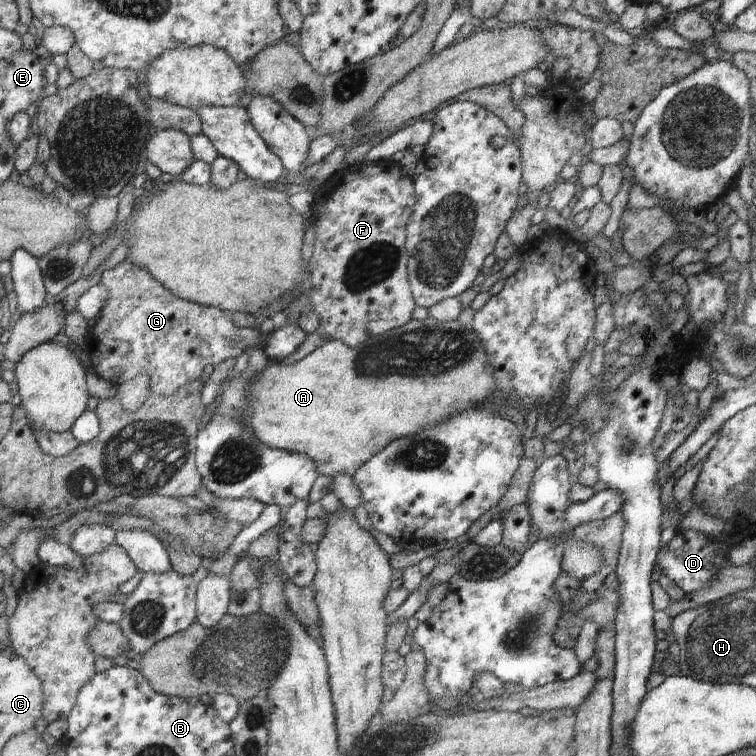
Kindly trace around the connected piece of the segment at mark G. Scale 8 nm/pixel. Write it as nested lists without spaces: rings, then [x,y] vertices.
[[[126,258],[124,259],[122,262],[119,262],[116,266],[114,266],[114,268],[111,269],[106,269],[100,279],[100,283],[104,285],[106,288],[108,288],[108,299],[105,301],[104,306],[101,308],[101,311],[98,314],[98,318],[96,320],[96,323],[94,325],[94,327],[88,331],[88,334],[86,336],[86,341],[87,341],[87,349],[90,352],[91,358],[92,358],[92,369],[96,372],[95,374],[98,375],[99,377],[102,377],[104,380],[107,380],[108,382],[111,382],[113,385],[118,386],[119,384],[122,384],[123,382],[126,382],[128,379],[134,378],[135,376],[141,375],[141,374],[148,374],[149,376],[149,390],[150,393],[154,393],[155,395],[162,395],[162,396],[168,396],[171,394],[174,394],[174,392],[176,392],[181,386],[184,386],[187,382],[196,380],[198,378],[200,378],[200,374],[202,374],[202,372],[204,372],[204,368],[206,368],[206,366],[208,366],[208,364],[210,364],[210,366],[214,366],[217,364],[220,364],[221,362],[224,362],[224,360],[228,359],[228,358],[236,358],[237,356],[240,356],[240,354],[242,354],[242,352],[247,352],[249,351],[250,353],[250,349],[253,346],[261,346],[262,350],[264,350],[264,346],[267,344],[266,341],[263,340],[263,336],[262,333],[265,334],[265,332],[262,332],[262,330],[260,328],[254,328],[254,329],[245,329],[245,328],[239,328],[234,326],[234,324],[232,323],[232,320],[229,316],[229,313],[225,312],[225,311],[221,311],[219,308],[216,307],[209,307],[206,305],[199,305],[198,303],[186,300],[186,299],[181,299],[178,298],[175,294],[172,294],[171,290],[168,290],[168,287],[165,287],[157,278],[154,278],[150,272],[148,272],[148,270],[146,270],[144,267],[141,267],[138,263],[133,263],[130,259]]]

